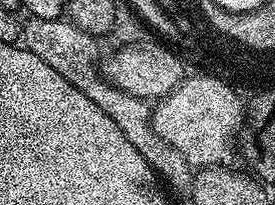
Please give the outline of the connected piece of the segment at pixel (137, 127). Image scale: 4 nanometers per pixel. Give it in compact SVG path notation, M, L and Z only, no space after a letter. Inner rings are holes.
M30 17L23 24L21 38L22 45L30 53L34 53L34 57L38 57L41 63L50 65L50 69L54 69L54 73L62 73L64 82L74 85L82 93L86 93L86 97L90 97L90 101L94 101L94 105L98 105L98 109L102 109L102 113L106 113L106 117L110 117L114 121L114 125L118 125L118 129L122 129L122 133L126 133L130 145L134 145L134 149L138 149L138 153L142 153L142 157L146 157L146 161L163 182L165 179L172 187L184 188L191 184L194 171L186 161L186 157L182 157L182 153L178 153L178 149L174 149L166 141L162 141L162 137L158 137L158 133L154 133L152 107L149 100L139 99L118 89L113 83L108 82L98 70L98 60L101 55L100 47L96 44L99 43L97 36L78 29L64 17L59 19Z

